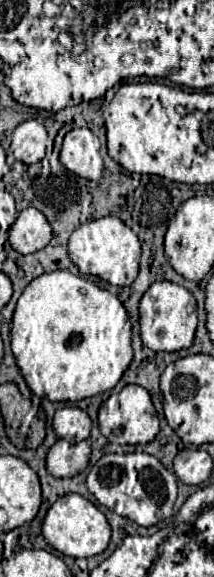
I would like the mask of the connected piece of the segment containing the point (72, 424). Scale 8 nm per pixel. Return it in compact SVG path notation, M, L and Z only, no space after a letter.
M60 408L54 414L54 430L60 438L68 440L68 442L82 442L86 438L90 438L90 430L92 430L92 420L90 416L76 408Z

